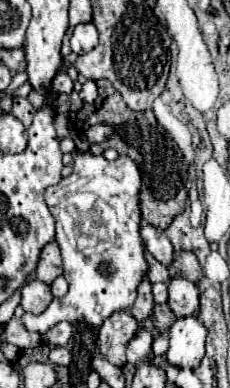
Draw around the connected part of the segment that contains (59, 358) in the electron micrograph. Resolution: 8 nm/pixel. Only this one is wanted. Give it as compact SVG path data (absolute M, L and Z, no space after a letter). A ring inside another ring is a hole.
M54 347L50 351L50 363L54 363L54 365L68 365L70 361L72 361L72 355L70 355L70 351L66 347Z

